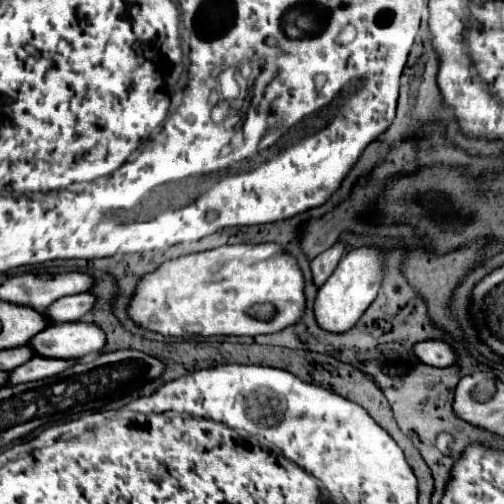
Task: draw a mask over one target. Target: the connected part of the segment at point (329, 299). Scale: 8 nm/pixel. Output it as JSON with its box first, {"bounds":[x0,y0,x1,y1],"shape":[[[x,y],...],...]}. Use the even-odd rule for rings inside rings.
{"bounds":[314,248,382,332],"shape":[[[358,248],[346,254],[334,274],[318,290],[314,300],[314,318],[326,332],[348,332],[362,318],[366,308],[374,302],[382,282],[382,250],[380,248]]]}

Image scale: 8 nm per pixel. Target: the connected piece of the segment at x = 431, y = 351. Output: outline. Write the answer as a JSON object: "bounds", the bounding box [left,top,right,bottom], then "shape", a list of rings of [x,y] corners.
{"bounds":[414,340,456,368],"shape":[[[442,340],[418,342],[418,344],[414,344],[414,354],[418,356],[418,360],[422,360],[422,364],[430,364],[434,368],[452,366],[456,360],[454,350],[448,344],[444,344]]]}

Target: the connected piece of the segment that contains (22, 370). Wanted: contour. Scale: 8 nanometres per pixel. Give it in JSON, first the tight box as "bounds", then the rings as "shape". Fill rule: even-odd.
{"bounds":[6,356,70,386],"shape":[[[34,356],[34,360],[28,360],[26,364],[22,364],[20,368],[10,372],[10,382],[6,386],[16,386],[16,384],[24,384],[24,382],[34,382],[34,380],[42,380],[42,378],[50,378],[58,372],[64,372],[70,364],[70,360],[50,360],[50,358],[40,358]]]}

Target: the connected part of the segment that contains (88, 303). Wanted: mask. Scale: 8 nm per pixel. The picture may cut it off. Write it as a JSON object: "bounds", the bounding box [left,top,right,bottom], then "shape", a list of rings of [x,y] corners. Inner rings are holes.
{"bounds":[44,292,94,324],"shape":[[[90,292],[74,294],[74,296],[64,296],[62,300],[56,300],[50,304],[50,308],[44,310],[44,318],[50,324],[60,324],[60,322],[76,322],[84,316],[90,314],[94,306],[94,296]]]}

